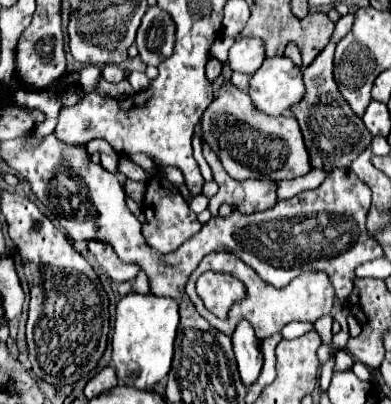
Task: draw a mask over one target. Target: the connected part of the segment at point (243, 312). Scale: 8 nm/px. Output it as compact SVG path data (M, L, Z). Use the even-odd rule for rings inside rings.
M211 252L209 256L205 256L199 264L199 268L189 276L189 282L185 286L187 290L187 296L191 298L191 302L195 304L195 308L199 310L199 314L213 326L217 328L219 332L231 336L233 334L233 328L237 326L237 322L241 318L247 318L253 328L255 328L255 334L259 340L263 338L269 338L271 334L275 332L281 332L283 326L287 326L289 322L295 322L295 320L301 320L301 322L317 322L321 316L329 314L331 312L331 306L333 306L333 298L335 298L335 292L333 292L333 286L329 282L329 278L325 276L325 272L305 272L301 276L297 276L293 282L289 282L285 288L275 288L271 284L267 284L265 280L259 278L259 274L247 266L243 260L239 260L237 256L233 256L231 252ZM207 270L213 270L213 272L229 272L233 274L235 278L238 278L245 284L245 300L241 300L232 305L229 314L225 320L217 320L215 316L205 306L203 302L199 300L199 296L195 294L195 280L207 272Z

